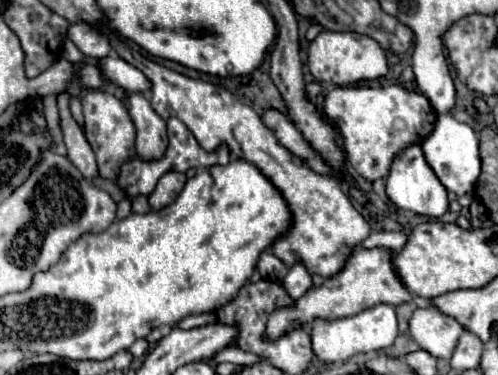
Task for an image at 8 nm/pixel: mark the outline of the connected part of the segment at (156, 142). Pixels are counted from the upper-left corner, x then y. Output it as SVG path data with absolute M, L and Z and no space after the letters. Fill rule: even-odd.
M132 94L128 100L128 112L136 126L136 154L144 162L160 160L168 146L166 122L152 110L144 94Z

